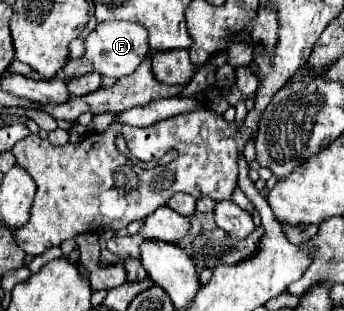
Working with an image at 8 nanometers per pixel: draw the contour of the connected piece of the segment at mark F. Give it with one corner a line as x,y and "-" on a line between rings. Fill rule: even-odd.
103,21
103,23
97,23
97,27
85,39
85,45
87,45
85,57
93,63
95,71
101,73
103,77
117,77
117,79
133,73
133,69
137,69
139,63
149,53
147,29
143,25
129,23
129,21

